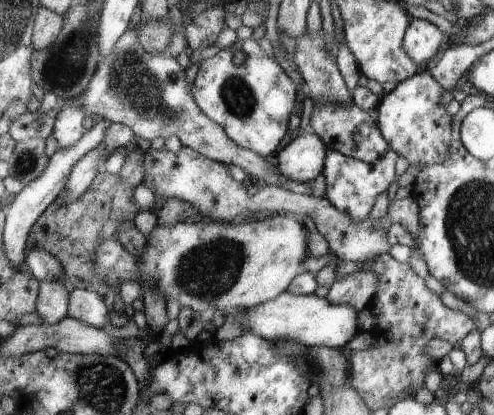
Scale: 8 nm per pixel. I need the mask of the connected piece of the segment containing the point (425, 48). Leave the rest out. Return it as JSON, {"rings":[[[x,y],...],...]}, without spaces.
{"rings":[[[413,19],[407,28],[403,48],[407,56],[421,66],[421,62],[427,62],[437,54],[437,50],[443,44],[443,32],[427,20]]]}

